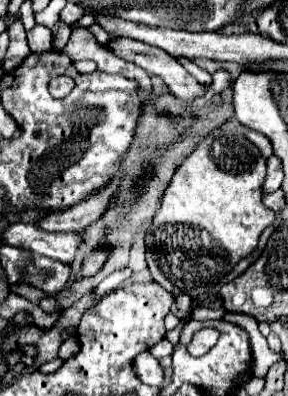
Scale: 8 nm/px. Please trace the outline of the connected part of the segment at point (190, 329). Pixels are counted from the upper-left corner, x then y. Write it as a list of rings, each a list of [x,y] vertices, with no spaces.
[[[191,319],[191,321],[187,321],[185,325],[183,325],[183,333],[181,333],[181,345],[185,347],[185,345],[189,345],[191,343],[191,339],[193,339],[193,335],[199,331],[199,329],[203,329],[205,325],[203,325],[203,321],[195,321],[195,319]]]

